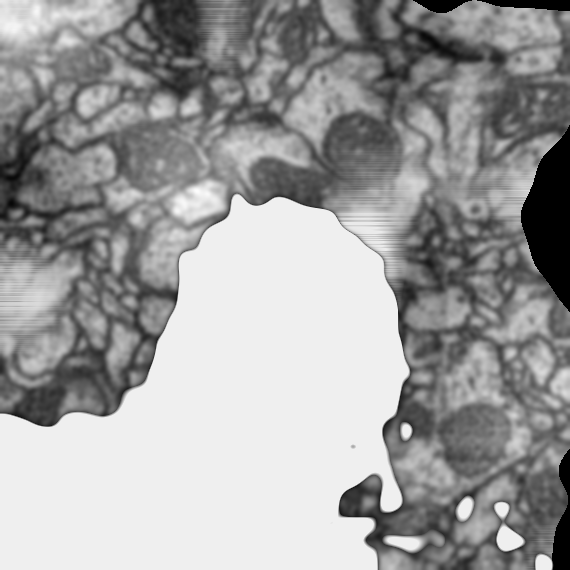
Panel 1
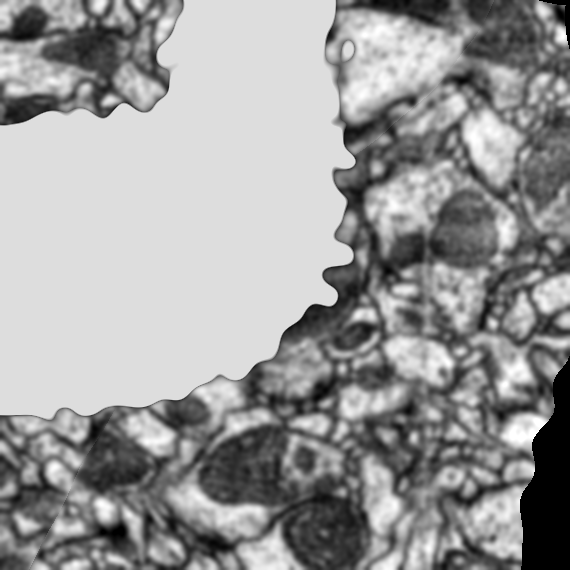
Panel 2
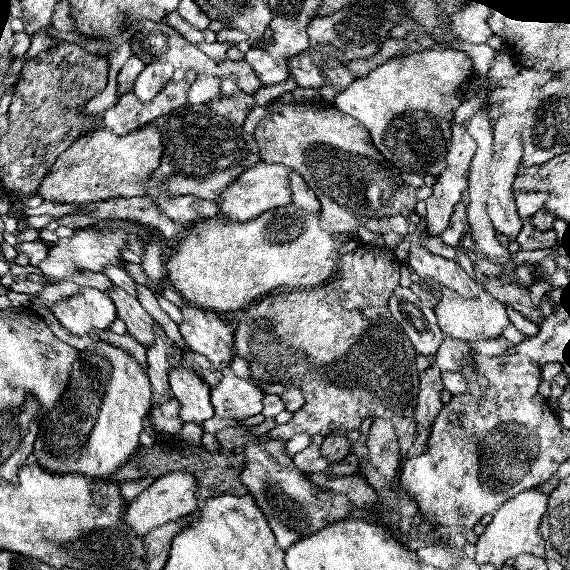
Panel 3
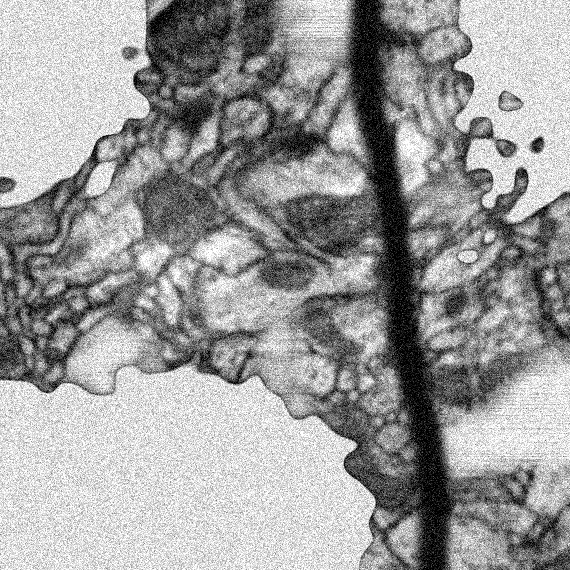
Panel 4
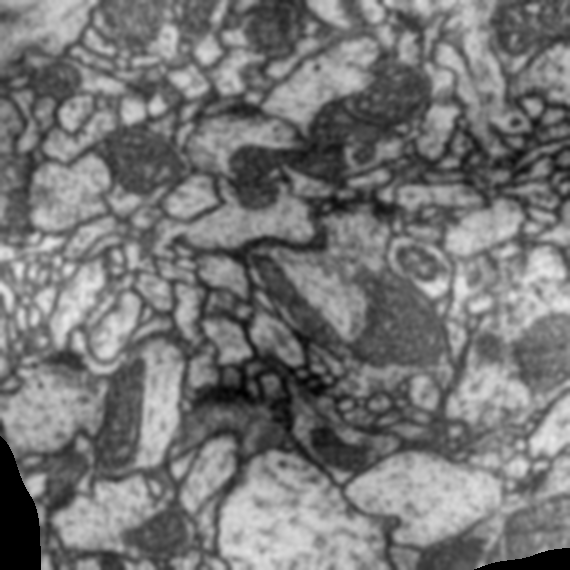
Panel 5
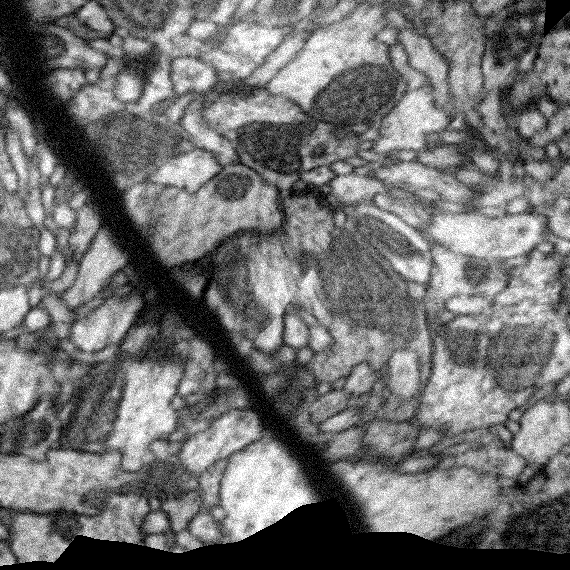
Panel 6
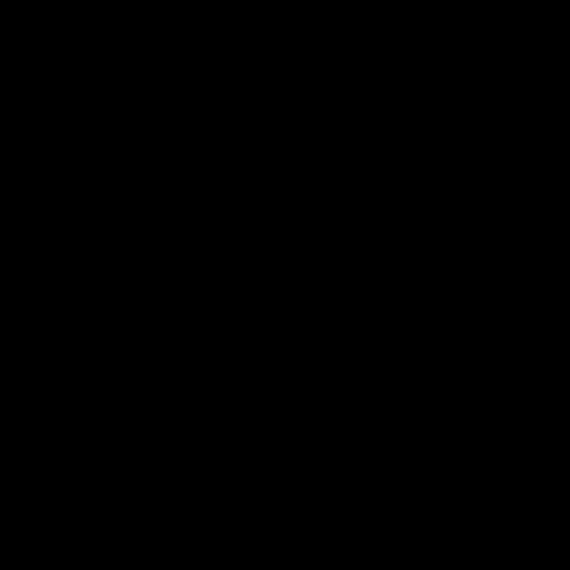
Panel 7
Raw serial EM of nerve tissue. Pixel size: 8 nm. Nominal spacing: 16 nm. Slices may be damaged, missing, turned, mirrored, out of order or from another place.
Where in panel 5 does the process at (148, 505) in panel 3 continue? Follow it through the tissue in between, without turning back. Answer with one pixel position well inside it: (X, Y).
(215, 466)

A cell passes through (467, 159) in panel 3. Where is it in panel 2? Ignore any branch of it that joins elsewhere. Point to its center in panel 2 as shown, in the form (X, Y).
(378, 546)

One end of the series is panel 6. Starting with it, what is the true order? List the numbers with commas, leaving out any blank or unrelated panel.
6, 4, 2, 1, 5, 3

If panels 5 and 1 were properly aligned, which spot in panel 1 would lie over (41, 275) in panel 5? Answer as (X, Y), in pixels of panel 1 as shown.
(19, 249)

